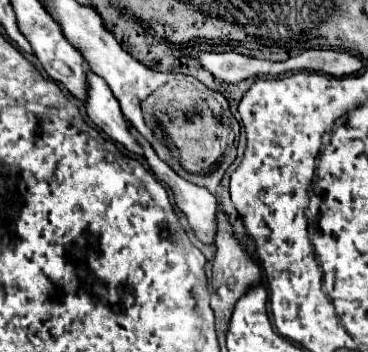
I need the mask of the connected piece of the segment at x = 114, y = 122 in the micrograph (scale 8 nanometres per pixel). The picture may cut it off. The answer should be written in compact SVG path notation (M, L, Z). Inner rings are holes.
M87 73L87 79L89 79L89 91L87 91L89 97L87 97L85 107L87 107L89 119L101 131L105 131L113 141L121 143L127 151L135 155L143 155L143 149L137 143L137 139L131 135L129 121L125 119L121 105L111 93L109 85L105 85L105 81L97 77L95 73Z

